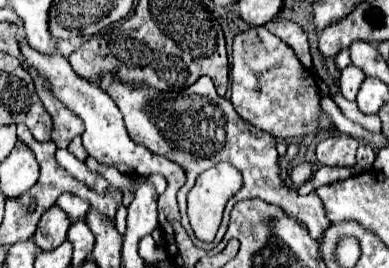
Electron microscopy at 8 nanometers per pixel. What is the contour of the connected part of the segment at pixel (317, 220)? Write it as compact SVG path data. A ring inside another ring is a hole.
M105 74L99 80L99 88L105 90L119 106L125 118L125 128L131 136L133 142L145 146L153 154L161 154L173 162L177 162L181 168L185 168L187 182L179 190L177 200L179 200L179 210L181 210L181 224L193 243L201 250L213 250L221 238L225 236L229 225L231 208L239 200L247 198L261 198L269 204L275 204L283 208L287 214L291 214L295 220L307 226L309 234L319 240L323 236L323 228L329 224L329 220L323 216L323 204L319 204L319 198L311 194L311 198L297 194L295 188L287 188L279 180L279 166L277 166L277 150L275 150L275 138L245 120L237 116L233 106L229 104L227 98L221 98L215 92L213 80L209 76L201 76L193 86L181 90L181 92L155 92L153 88L147 86L131 86L131 84L121 84L117 82L111 74ZM219 162L229 162L233 164L241 174L243 174L243 186L241 190L227 202L223 212L222 222L215 240L205 243L198 240L191 230L189 218L187 218L187 194L193 188L197 176L209 168L213 168Z

